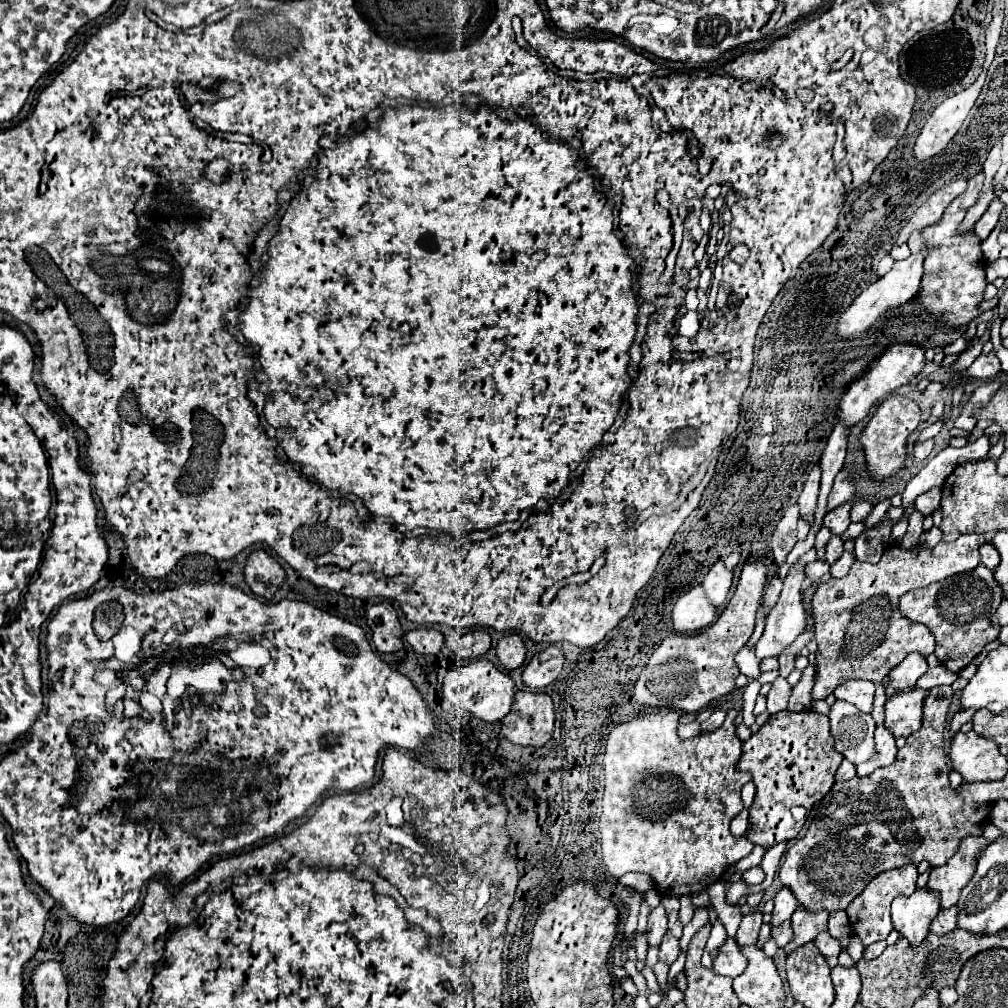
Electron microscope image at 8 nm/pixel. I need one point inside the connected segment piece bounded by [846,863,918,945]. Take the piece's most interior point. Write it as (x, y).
(869, 914)

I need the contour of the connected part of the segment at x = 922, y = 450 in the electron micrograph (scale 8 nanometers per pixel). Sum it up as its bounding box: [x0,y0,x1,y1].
[914,439,934,461]

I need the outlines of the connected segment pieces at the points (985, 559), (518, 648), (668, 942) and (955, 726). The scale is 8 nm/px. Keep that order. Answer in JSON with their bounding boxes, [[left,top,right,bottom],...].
[[980,543,1000,569],[496,633,526,669],[658,933,680,965],[950,709,976,735]]

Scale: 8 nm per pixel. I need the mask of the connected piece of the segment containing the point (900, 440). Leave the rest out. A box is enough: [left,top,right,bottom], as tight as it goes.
[862,397,920,479]

